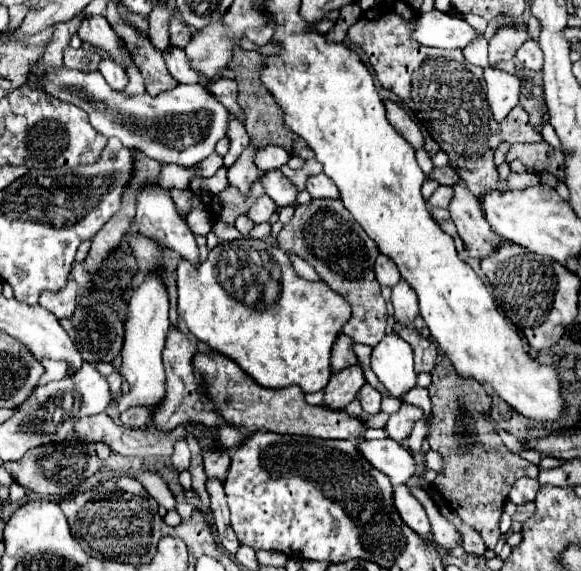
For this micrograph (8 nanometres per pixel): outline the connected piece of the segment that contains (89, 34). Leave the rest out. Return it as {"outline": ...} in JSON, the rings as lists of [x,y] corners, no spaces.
{"outline":[[[104,16],[86,18],[78,28],[78,36],[82,42],[88,42],[88,44],[100,48],[104,54],[108,54],[124,70],[132,64],[132,60],[126,52],[126,46],[116,36],[116,32],[112,32],[112,28],[108,28],[108,22],[104,20]]]}

